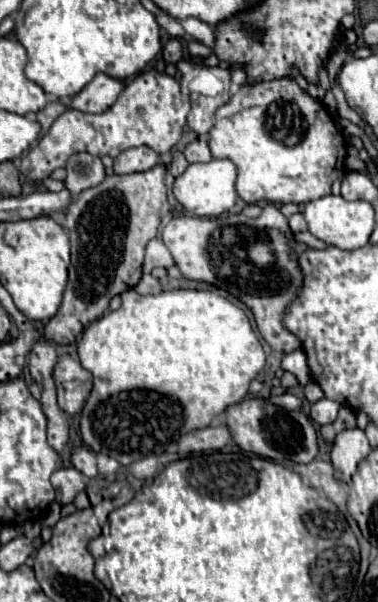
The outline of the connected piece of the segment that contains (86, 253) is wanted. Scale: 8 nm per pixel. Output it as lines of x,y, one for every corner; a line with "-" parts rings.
157,165
143,173
131,175
111,175
95,189
85,189
79,199
71,201
65,211
63,227
71,241
71,265
69,283
63,295
63,303
53,319
45,325
41,341
35,343
29,355
29,371
35,383
41,387
41,405
47,415
47,441
55,451
61,451
69,439
69,423
65,413
57,405
53,367
57,353
53,343
69,345
75,337
95,319
99,319
111,297
135,287
141,279
141,265
145,255
145,245
157,235
161,215
169,213
167,187
165,187
165,165

